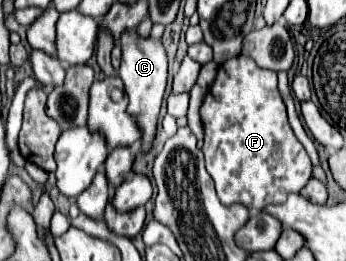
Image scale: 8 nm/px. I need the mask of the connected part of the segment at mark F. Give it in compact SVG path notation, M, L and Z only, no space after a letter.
M241 54L219 66L217 78L201 106L201 120L205 128L205 166L215 182L217 196L225 206L243 204L249 210L261 212L269 204L285 202L287 194L301 192L313 176L311 160L289 126L287 110L277 88L277 74L273 70L263 70L255 66L251 58Z

